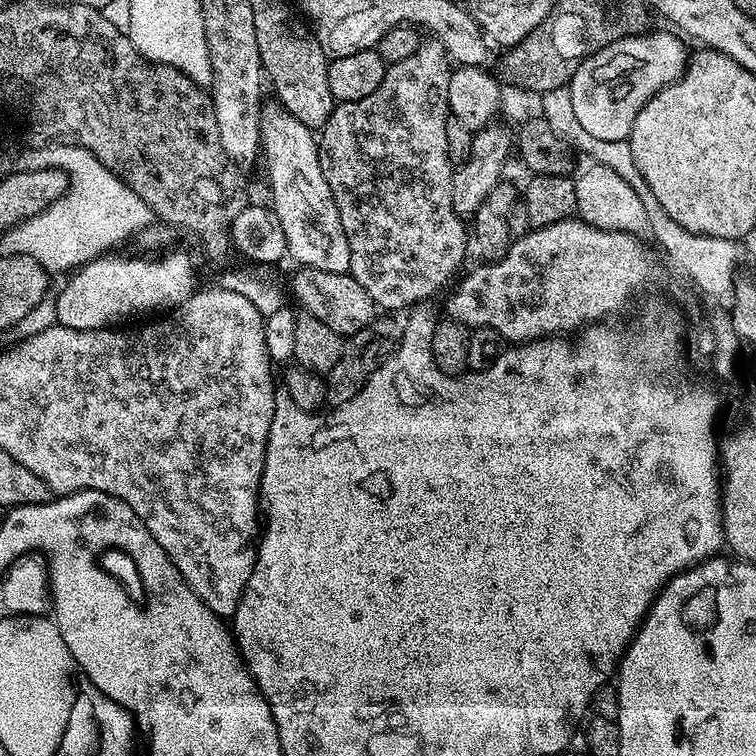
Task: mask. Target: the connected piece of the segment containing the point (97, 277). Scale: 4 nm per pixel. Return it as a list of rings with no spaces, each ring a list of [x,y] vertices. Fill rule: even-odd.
[[[167,252],[153,255],[156,256],[153,260],[144,256],[105,254],[88,261],[71,273],[72,281],[57,294],[55,319],[74,330],[106,328],[119,325],[119,320],[139,312],[156,314],[175,308],[197,291],[198,283],[191,258],[184,252]]]

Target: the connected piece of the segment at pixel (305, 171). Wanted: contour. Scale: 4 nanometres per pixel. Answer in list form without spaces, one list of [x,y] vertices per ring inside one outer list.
[[[279,112],[280,114],[270,114],[267,113],[262,119],[262,139],[261,139],[261,149],[265,160],[266,156],[266,166],[268,168],[268,180],[270,182],[270,194],[272,196],[272,201],[270,201],[270,206],[272,210],[278,214],[278,220],[282,225],[283,233],[286,235],[287,240],[287,255],[289,259],[292,258],[296,260],[296,264],[320,270],[330,270],[332,273],[342,273],[348,272],[350,270],[350,246],[349,239],[346,238],[346,232],[342,229],[342,220],[340,216],[340,211],[337,208],[336,199],[333,196],[333,191],[330,190],[329,182],[325,179],[324,171],[322,170],[321,160],[320,160],[320,147],[319,141],[313,132],[313,129],[305,126],[304,123],[300,122],[298,119],[294,118],[293,115],[287,112]]]

